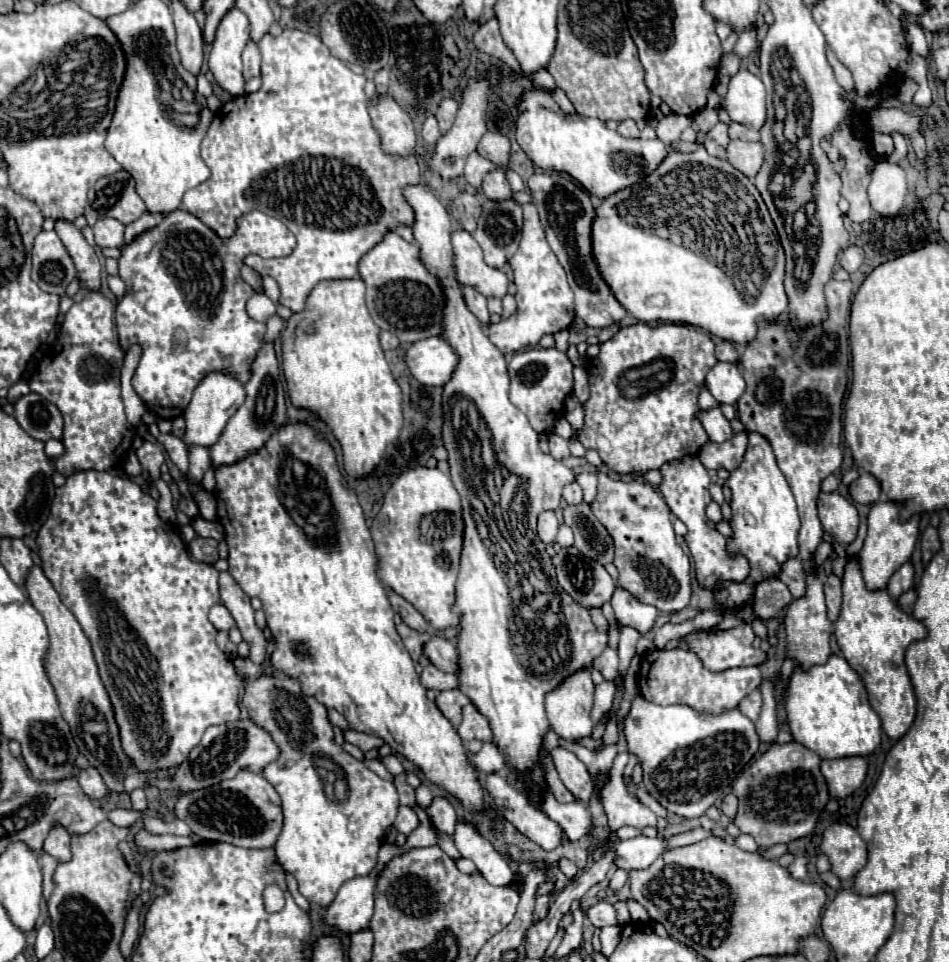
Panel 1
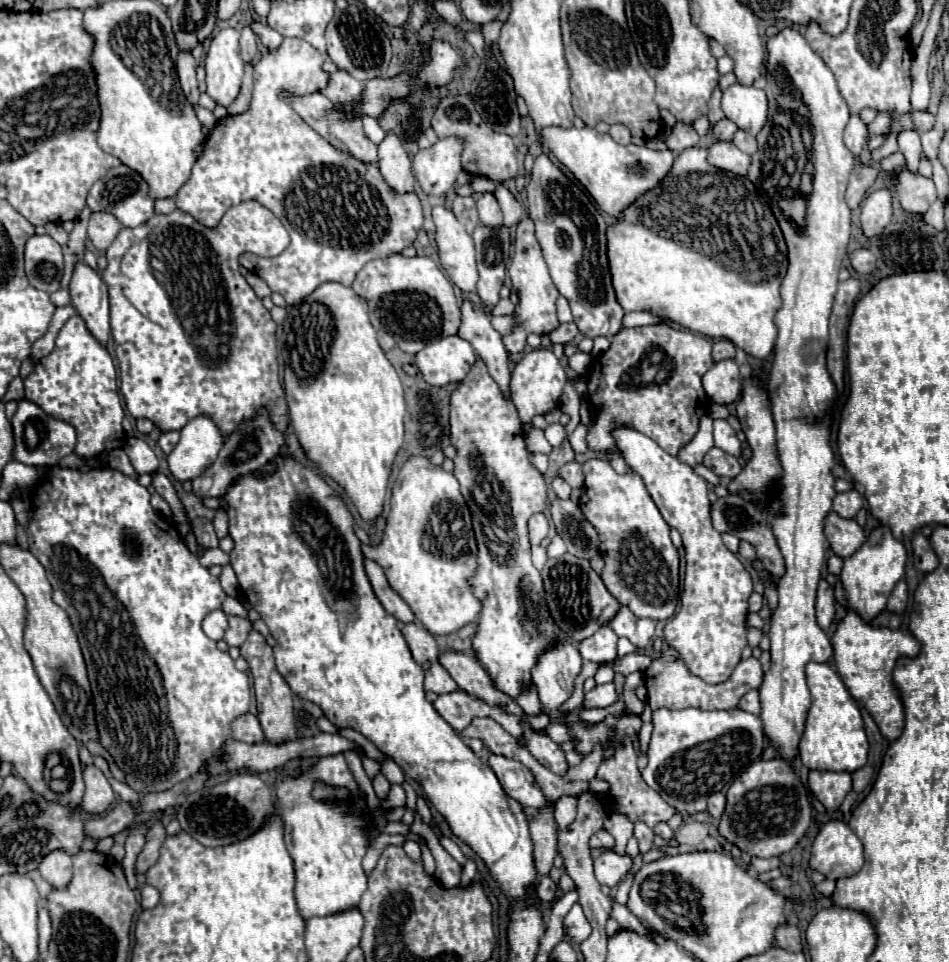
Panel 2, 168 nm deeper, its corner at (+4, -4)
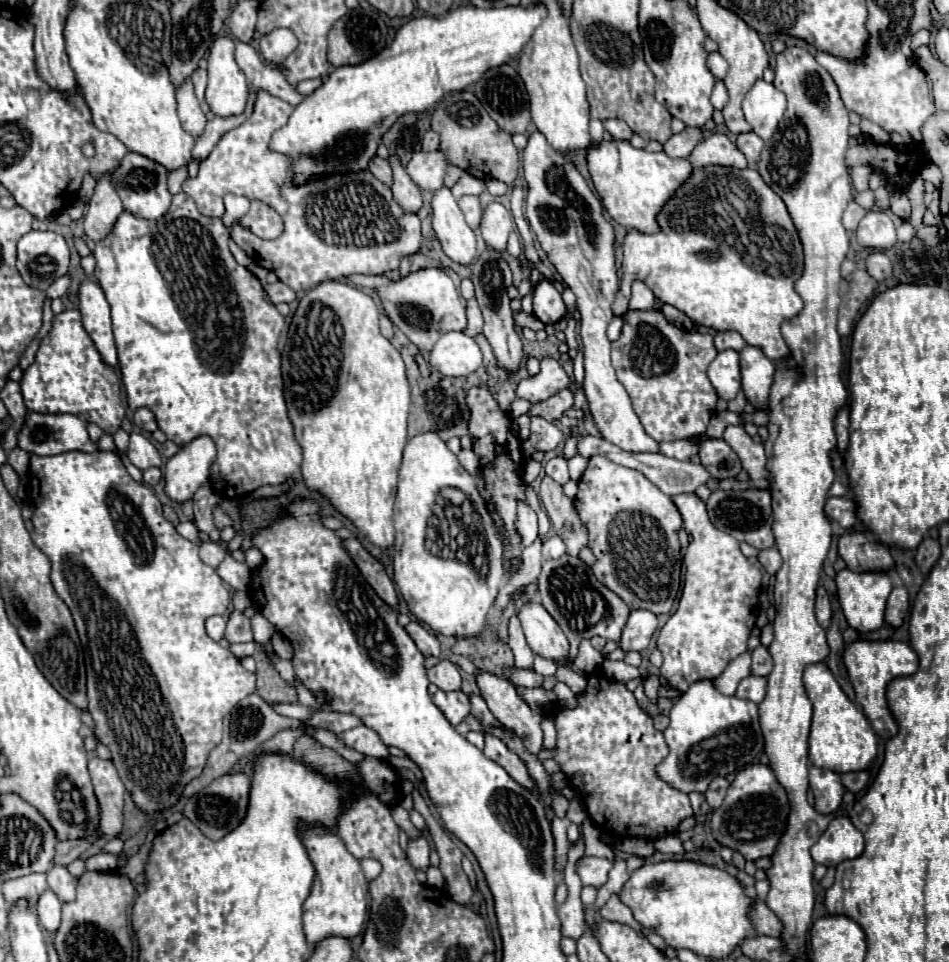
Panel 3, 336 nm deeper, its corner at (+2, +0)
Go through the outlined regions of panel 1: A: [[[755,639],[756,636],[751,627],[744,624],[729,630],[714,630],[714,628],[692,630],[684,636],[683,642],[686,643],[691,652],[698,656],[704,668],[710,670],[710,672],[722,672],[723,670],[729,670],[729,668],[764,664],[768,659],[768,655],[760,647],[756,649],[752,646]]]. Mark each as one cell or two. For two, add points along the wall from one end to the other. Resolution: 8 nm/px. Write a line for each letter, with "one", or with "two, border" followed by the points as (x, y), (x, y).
A: one

